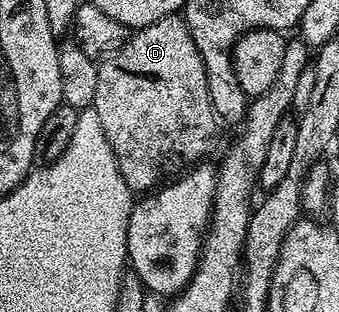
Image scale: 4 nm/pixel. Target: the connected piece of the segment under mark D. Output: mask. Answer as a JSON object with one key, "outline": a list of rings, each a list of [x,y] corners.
{"outline":[[[183,16],[163,17],[154,23],[145,25],[142,29],[135,30],[119,49],[109,53],[107,57],[99,62],[98,66],[97,94],[94,95],[91,108],[95,109],[98,119],[102,119],[102,131],[106,131],[106,139],[116,156],[118,171],[122,175],[122,179],[126,179],[129,189],[133,191],[139,191],[139,189],[144,189],[140,191],[155,190],[161,183],[175,178],[207,158],[204,156],[211,151],[212,144],[216,141],[218,118],[210,99],[210,91],[206,83],[206,67],[202,63],[202,55],[198,55],[198,47],[194,47],[194,39],[190,39],[190,31],[186,27]]]}

